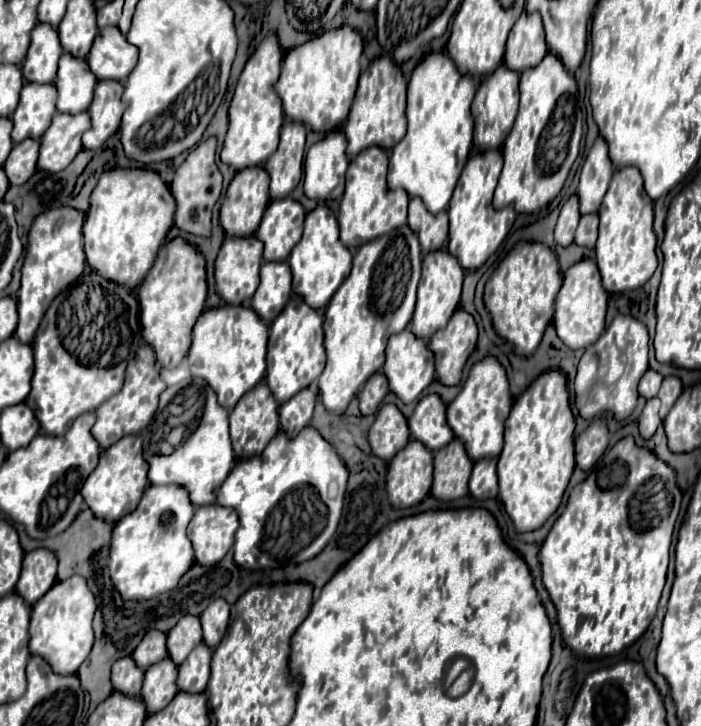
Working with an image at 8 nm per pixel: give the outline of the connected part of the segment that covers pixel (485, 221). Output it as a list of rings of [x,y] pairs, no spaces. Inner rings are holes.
[[[473,150],[473,154],[469,156],[469,162],[465,164],[465,170],[461,172],[461,178],[457,180],[457,186],[453,190],[453,196],[449,200],[449,242],[447,242],[447,250],[461,262],[461,266],[465,266],[465,270],[475,270],[479,266],[485,264],[485,260],[499,248],[499,244],[505,240],[509,228],[515,222],[515,210],[511,206],[505,206],[505,210],[495,210],[491,200],[493,200],[493,190],[497,186],[499,174],[503,168],[503,158],[499,150]]]

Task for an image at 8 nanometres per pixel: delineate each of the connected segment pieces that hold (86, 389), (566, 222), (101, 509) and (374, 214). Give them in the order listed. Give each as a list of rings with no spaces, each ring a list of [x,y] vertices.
[[[45,316],[37,328],[37,334],[33,338],[33,350],[35,350],[35,374],[31,380],[31,392],[25,400],[25,404],[35,412],[35,416],[41,422],[41,428],[45,434],[63,436],[71,422],[89,410],[97,410],[99,404],[103,404],[107,398],[117,394],[123,384],[123,374],[127,362],[119,362],[111,368],[89,368],[81,366],[61,344],[57,326],[47,330]]]
[[[569,196],[567,202],[561,206],[559,218],[557,218],[557,226],[555,226],[555,242],[561,246],[567,246],[573,242],[573,234],[579,222],[579,200],[577,196]]]
[[[131,434],[117,440],[113,446],[109,446],[109,450],[101,452],[97,468],[93,470],[93,474],[89,474],[89,478],[83,482],[83,488],[81,488],[83,500],[87,508],[93,510],[95,516],[117,522],[119,518],[135,510],[143,490],[149,484],[147,462],[143,460],[143,454],[141,454],[141,442],[143,440],[139,434]]]
[[[371,146],[369,150],[357,154],[357,158],[353,158],[349,164],[347,186],[339,204],[337,220],[341,242],[351,250],[407,222],[409,194],[405,194],[403,190],[391,190],[387,186],[387,162],[389,162],[387,150]]]

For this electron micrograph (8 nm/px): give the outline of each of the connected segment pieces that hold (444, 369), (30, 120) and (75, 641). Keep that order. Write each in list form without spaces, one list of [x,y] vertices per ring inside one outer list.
[[[457,308],[449,326],[445,330],[437,330],[433,338],[429,338],[429,348],[435,354],[437,378],[451,386],[459,382],[461,370],[477,344],[477,326],[469,312]]]
[[[25,82],[21,88],[21,98],[11,114],[13,120],[13,142],[25,138],[41,138],[55,114],[55,86]]]
[[[71,576],[67,580],[57,580],[49,594],[41,596],[31,608],[29,626],[29,650],[31,654],[43,656],[51,668],[59,674],[75,674],[81,662],[89,656],[93,646],[93,612],[97,608],[93,592],[87,588],[83,576]]]

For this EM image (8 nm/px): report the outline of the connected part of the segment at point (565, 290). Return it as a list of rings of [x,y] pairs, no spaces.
[[[583,258],[575,262],[565,274],[563,274],[563,286],[555,298],[555,316],[553,324],[557,330],[557,336],[563,340],[565,346],[577,350],[587,348],[593,344],[599,334],[605,328],[605,310],[607,310],[607,298],[609,294],[601,286],[601,276],[597,270],[597,264],[589,258]]]

